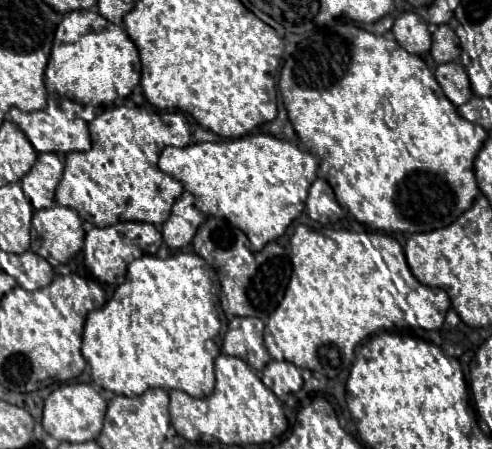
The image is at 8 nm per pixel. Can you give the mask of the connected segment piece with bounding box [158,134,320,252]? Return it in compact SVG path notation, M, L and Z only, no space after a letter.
M247 134L224 142L190 144L186 148L166 146L158 168L182 182L204 214L226 218L240 228L248 236L252 250L258 252L268 242L280 238L302 214L308 188L318 178L320 160L270 134Z

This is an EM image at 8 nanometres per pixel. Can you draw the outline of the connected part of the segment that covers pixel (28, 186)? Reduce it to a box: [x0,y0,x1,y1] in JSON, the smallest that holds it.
[20,154,64,210]

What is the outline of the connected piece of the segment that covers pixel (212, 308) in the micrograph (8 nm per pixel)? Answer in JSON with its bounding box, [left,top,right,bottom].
[82,252,226,398]

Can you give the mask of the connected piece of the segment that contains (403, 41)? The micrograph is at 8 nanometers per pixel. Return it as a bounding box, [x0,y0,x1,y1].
[392,12,432,56]

